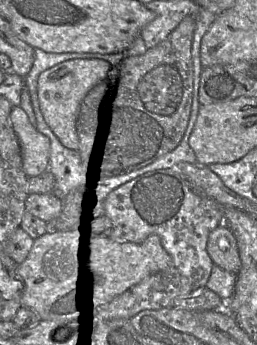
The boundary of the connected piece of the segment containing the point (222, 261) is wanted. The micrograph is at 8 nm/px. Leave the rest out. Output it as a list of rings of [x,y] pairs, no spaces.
[[[226,225],[218,226],[209,234],[207,252],[214,265],[238,274],[241,268],[239,250],[235,236]]]

